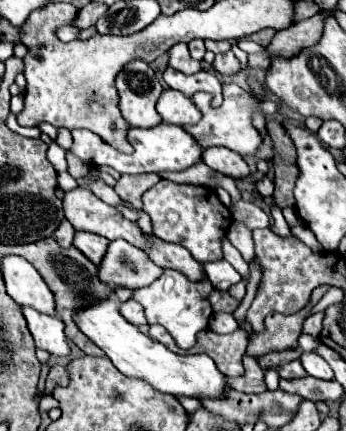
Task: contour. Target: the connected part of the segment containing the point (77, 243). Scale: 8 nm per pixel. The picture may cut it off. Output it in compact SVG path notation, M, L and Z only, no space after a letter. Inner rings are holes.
M75 231L73 237L73 247L77 247L91 263L101 263L101 255L105 255L105 247L109 241L101 235L95 233L85 233L85 231Z

